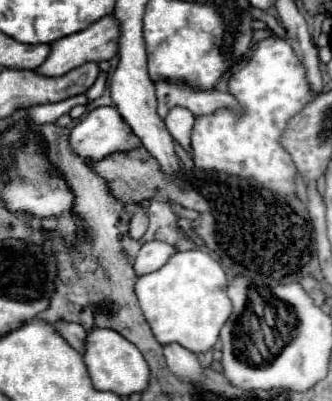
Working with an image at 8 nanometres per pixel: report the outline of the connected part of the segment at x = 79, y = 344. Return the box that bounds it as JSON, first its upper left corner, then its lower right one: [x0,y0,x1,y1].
[53,322,87,352]

